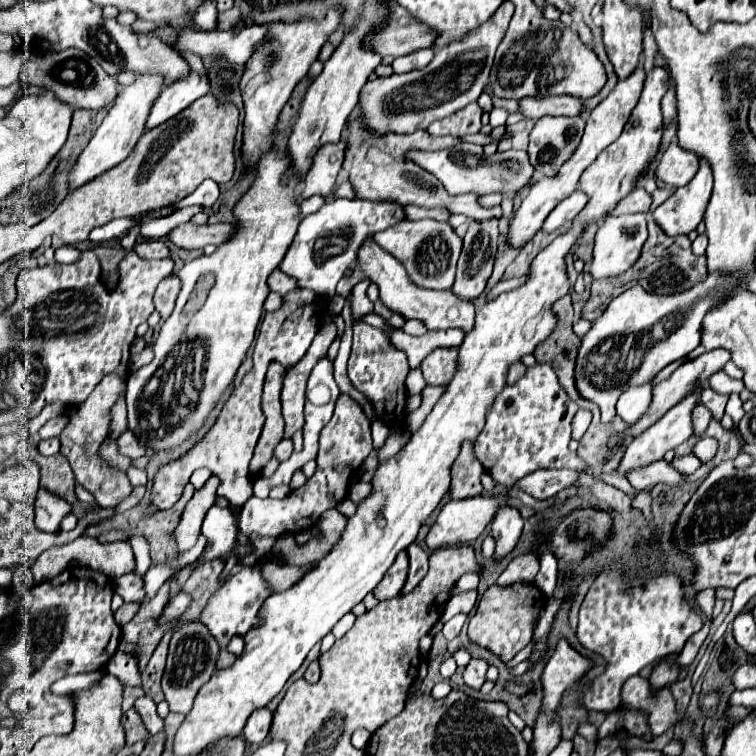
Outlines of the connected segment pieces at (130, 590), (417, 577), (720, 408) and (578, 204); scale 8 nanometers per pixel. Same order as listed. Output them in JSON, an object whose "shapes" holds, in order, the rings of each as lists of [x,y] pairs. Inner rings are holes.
{"shapes":[[[[123,574],[121,578],[115,580],[115,592],[125,600],[125,602],[131,602],[131,600],[137,600],[137,602],[143,602],[143,580],[135,574]]],[[[415,542],[415,544],[409,544],[409,548],[407,548],[407,554],[409,554],[409,560],[411,560],[411,566],[409,566],[409,578],[407,578],[407,582],[405,582],[405,586],[403,586],[403,594],[405,592],[411,592],[419,582],[421,582],[421,578],[427,574],[427,552]]],[[[707,386],[707,388],[703,388],[703,392],[701,392],[701,402],[713,412],[713,418],[715,418],[715,420],[721,420],[723,412],[725,412],[727,396],[721,396],[721,394],[713,392],[713,390]]],[[[575,190],[573,194],[569,194],[563,202],[559,202],[559,206],[557,208],[553,208],[551,210],[551,214],[547,216],[547,220],[543,222],[543,232],[547,232],[547,234],[551,234],[551,232],[555,232],[559,226],[563,226],[565,222],[571,222],[579,212],[581,212],[581,208],[585,206],[585,202],[587,202],[587,196],[583,194],[583,192],[579,192],[579,190]]]]}

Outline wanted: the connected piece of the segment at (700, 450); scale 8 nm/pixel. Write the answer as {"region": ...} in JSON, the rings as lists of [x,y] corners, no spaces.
{"region":[[[703,436],[703,440],[693,446],[693,454],[695,454],[701,462],[709,462],[709,460],[717,454],[717,448],[719,448],[719,442],[717,442],[715,438]]]}

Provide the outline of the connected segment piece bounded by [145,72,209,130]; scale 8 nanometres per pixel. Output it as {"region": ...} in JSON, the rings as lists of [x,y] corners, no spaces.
{"region":[[[193,72],[189,78],[183,78],[179,82],[165,86],[147,116],[145,130],[151,130],[171,120],[173,116],[183,112],[189,104],[193,104],[197,98],[205,96],[207,92],[209,92],[209,82],[201,78],[197,72]]]}

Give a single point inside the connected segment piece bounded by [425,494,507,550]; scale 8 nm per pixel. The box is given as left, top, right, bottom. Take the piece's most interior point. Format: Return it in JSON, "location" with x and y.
{"location":[459,521]}

